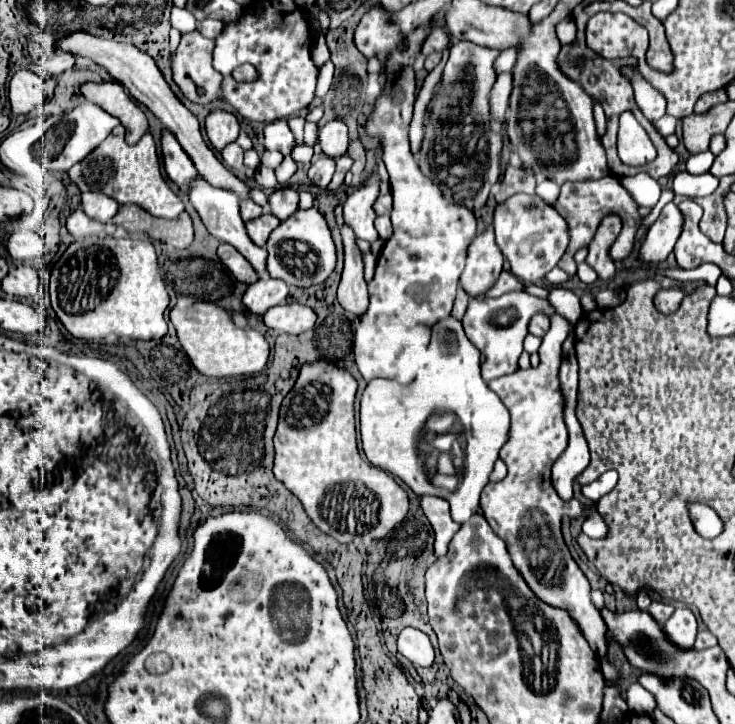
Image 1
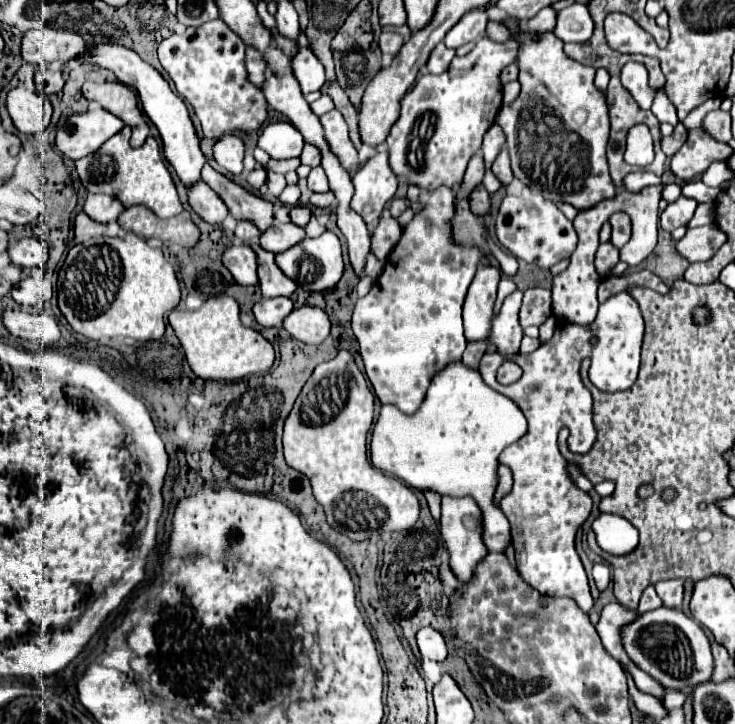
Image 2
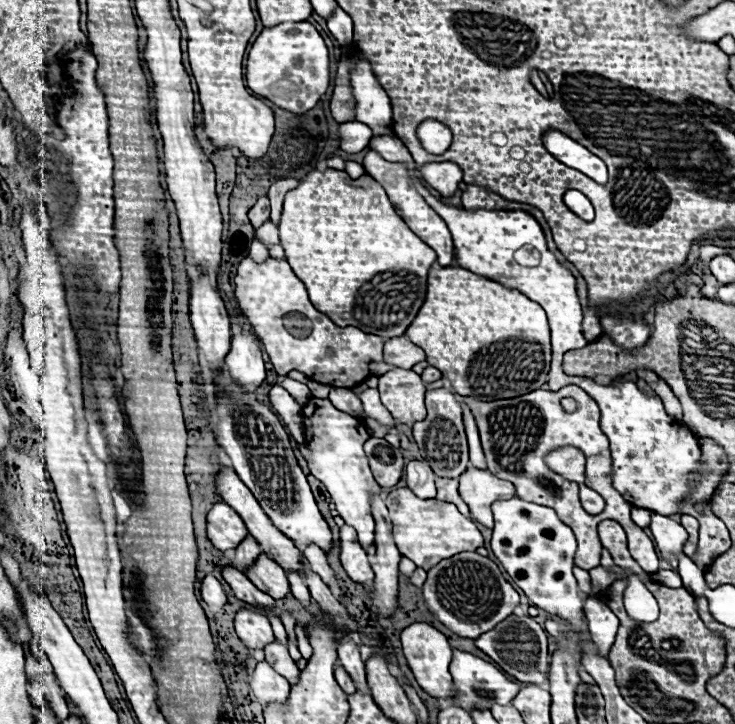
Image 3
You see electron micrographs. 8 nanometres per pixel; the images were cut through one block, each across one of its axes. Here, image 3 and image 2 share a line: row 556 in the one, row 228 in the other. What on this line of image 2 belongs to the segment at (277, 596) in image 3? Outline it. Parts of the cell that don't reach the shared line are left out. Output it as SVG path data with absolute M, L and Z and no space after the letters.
M208 164L202 170L202 178L224 200L224 204L228 206L230 214L236 220L248 220L260 232L266 232L274 224L272 202L246 192L242 186L238 186L232 180L228 180L226 176L218 174Z

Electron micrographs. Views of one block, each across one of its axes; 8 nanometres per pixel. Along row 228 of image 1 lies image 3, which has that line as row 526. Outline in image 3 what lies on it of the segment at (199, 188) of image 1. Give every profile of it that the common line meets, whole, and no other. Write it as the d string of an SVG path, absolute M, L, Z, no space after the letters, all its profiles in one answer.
M224 502L214 504L208 514L208 538L218 550L234 550L248 536L244 520Z

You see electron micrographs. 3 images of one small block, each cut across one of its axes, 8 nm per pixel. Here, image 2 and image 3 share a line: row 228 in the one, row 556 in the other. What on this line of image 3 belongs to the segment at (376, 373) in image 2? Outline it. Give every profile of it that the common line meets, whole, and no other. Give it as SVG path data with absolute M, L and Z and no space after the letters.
M408 488L392 490L386 498L386 506L390 510L390 518L394 524L394 540L402 556L410 558L418 568L426 572L444 558L450 558L460 552L474 552L484 546L484 538L476 524L462 516L458 508L450 502L440 502L436 498L422 500Z

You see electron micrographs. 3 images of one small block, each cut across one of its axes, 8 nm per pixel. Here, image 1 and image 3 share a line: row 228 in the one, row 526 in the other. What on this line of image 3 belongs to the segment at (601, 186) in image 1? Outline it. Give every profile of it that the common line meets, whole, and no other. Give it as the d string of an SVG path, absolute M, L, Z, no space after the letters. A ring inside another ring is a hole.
M564 386L560 392L538 390L538 392L528 392L526 396L518 396L514 400L492 400L492 402L482 402L482 400L476 400L470 396L464 402L476 416L488 470L494 472L498 478L512 482L518 498L554 508L558 512L560 520L574 530L576 540L578 540L578 550L576 550L576 558L574 558L576 566L580 566L584 570L600 566L602 548L600 548L596 526L602 520L618 520L618 524L622 524L624 532L628 534L628 548L630 548L632 558L640 564L640 568L644 572L658 572L658 554L654 550L654 542L644 534L642 528L638 528L630 520L632 506L612 488L612 468L610 468L612 458L610 458L608 438L604 436L604 432L598 426L600 410L598 410L596 402L582 388ZM562 396L576 400L574 412L566 412L562 408L562 404L560 404ZM560 446L576 446L584 452L584 456L586 456L584 484L588 488L596 490L606 500L604 512L600 512L596 516L588 514L578 500L578 484L554 474L544 464L544 456L550 450L560 448Z

